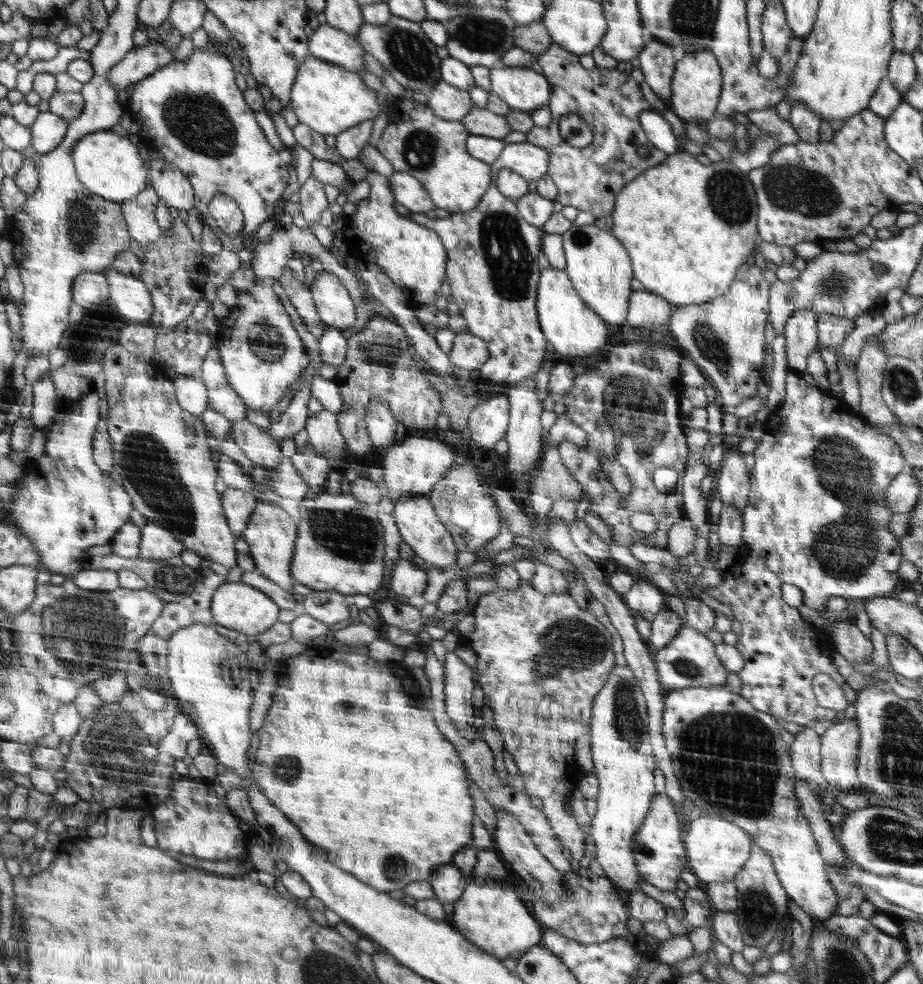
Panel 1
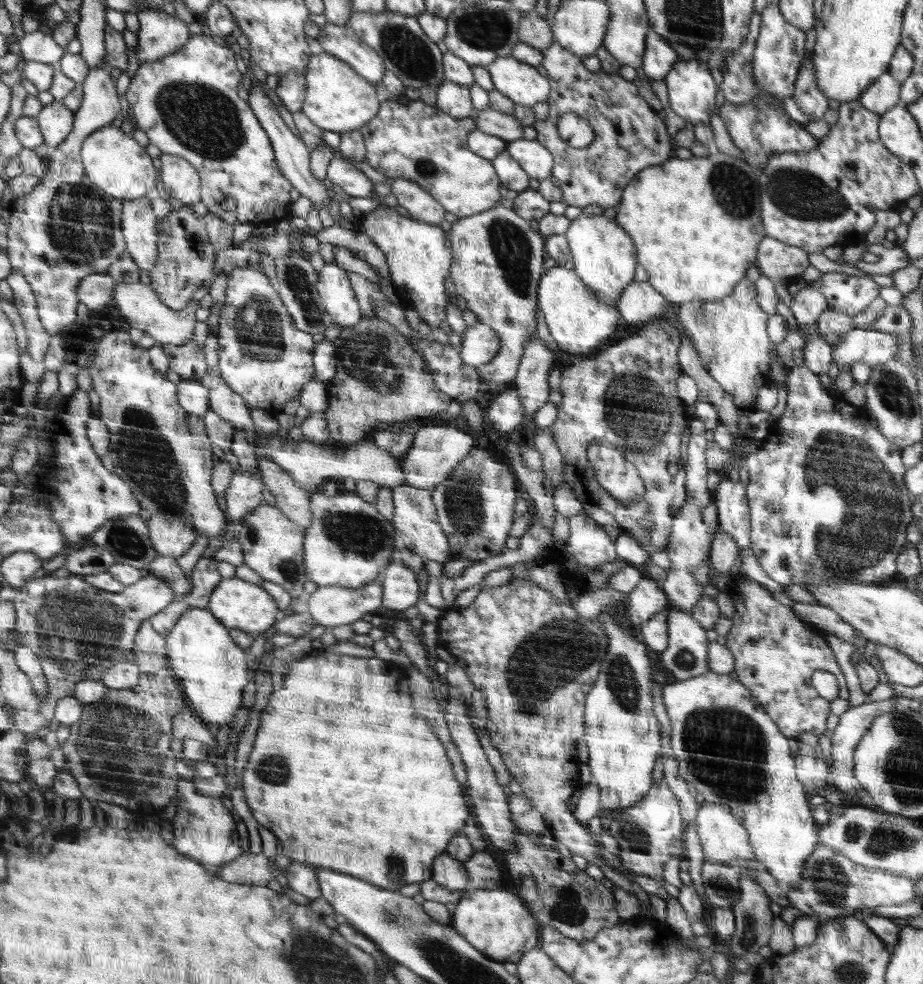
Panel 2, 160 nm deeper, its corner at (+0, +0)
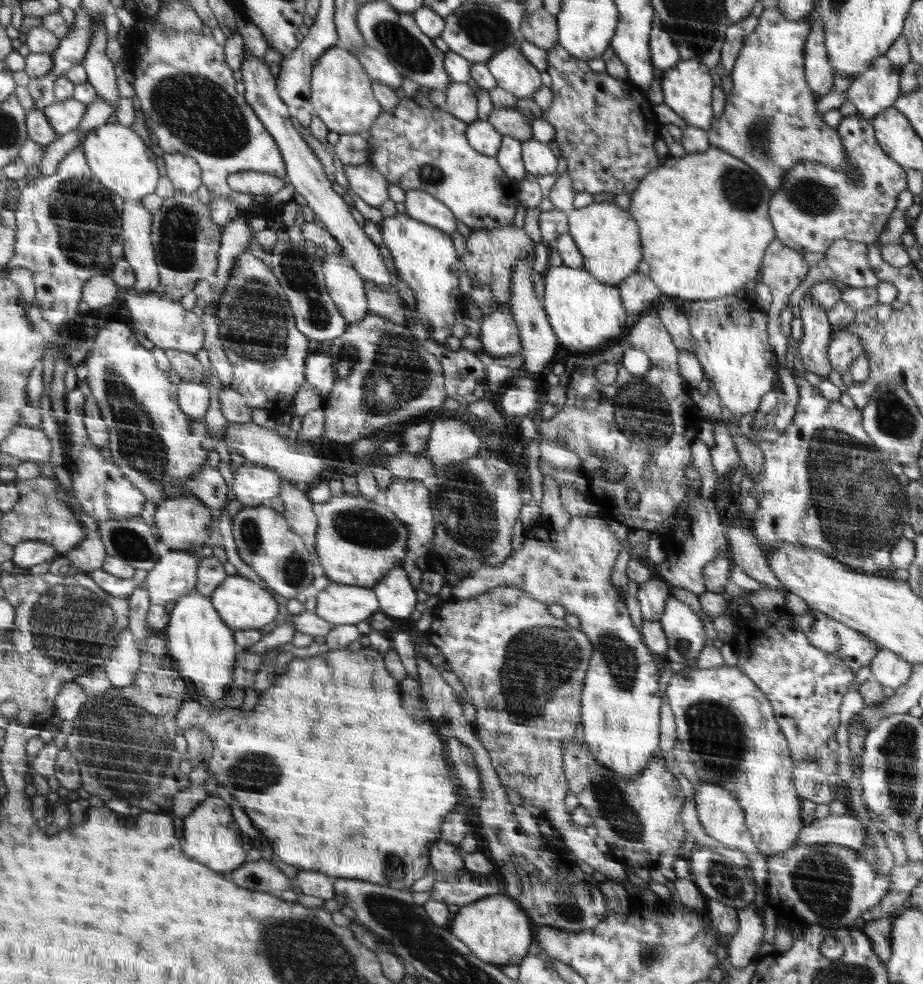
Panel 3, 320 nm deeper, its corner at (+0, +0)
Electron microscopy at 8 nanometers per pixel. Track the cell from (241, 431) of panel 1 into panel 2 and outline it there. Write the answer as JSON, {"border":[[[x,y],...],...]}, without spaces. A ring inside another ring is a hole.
{"border":[[[256,449],[254,455],[259,462],[258,470],[263,476],[266,488],[276,499],[275,506],[300,528],[307,529],[312,519],[309,492],[300,488],[281,466],[265,458],[266,455],[256,453]]]}

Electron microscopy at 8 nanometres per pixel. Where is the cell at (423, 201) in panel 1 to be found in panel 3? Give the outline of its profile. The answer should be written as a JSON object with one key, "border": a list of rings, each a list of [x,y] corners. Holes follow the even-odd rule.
{"border":[[[422,190],[405,191],[405,214],[415,216],[416,220],[441,228],[448,235],[456,231],[454,213],[439,198]]]}

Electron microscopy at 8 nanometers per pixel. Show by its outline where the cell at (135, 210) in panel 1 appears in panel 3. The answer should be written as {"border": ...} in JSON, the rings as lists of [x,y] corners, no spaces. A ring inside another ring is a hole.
{"border":[[[125,199],[123,202],[121,239],[126,247],[124,259],[135,272],[135,283],[128,289],[152,292],[158,286],[158,254],[150,240],[150,211],[139,199]]]}

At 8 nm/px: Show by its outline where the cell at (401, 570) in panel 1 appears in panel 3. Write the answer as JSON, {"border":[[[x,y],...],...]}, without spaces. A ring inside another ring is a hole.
{"border":[[[395,567],[372,588],[379,600],[379,611],[391,620],[409,618],[416,606],[416,592],[406,569]]]}

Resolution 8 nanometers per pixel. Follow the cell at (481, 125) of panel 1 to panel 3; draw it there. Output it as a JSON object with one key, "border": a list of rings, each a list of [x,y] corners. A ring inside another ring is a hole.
{"border":[[[514,106],[494,107],[488,118],[498,132],[521,141],[533,138],[531,127],[533,120],[534,118],[525,115]]]}

